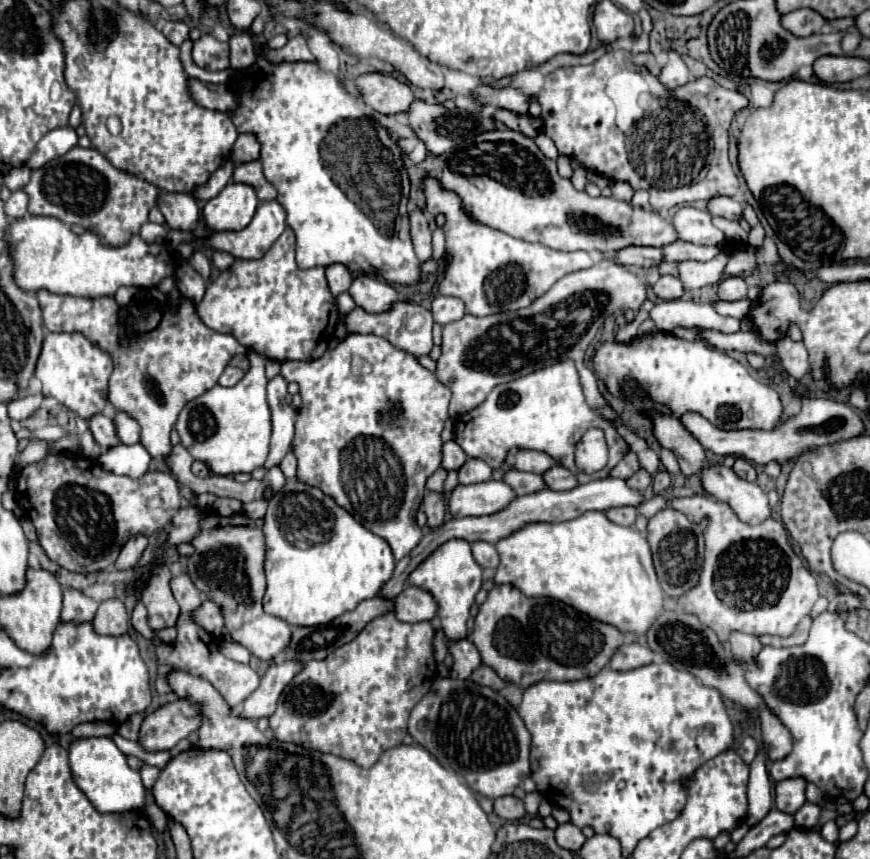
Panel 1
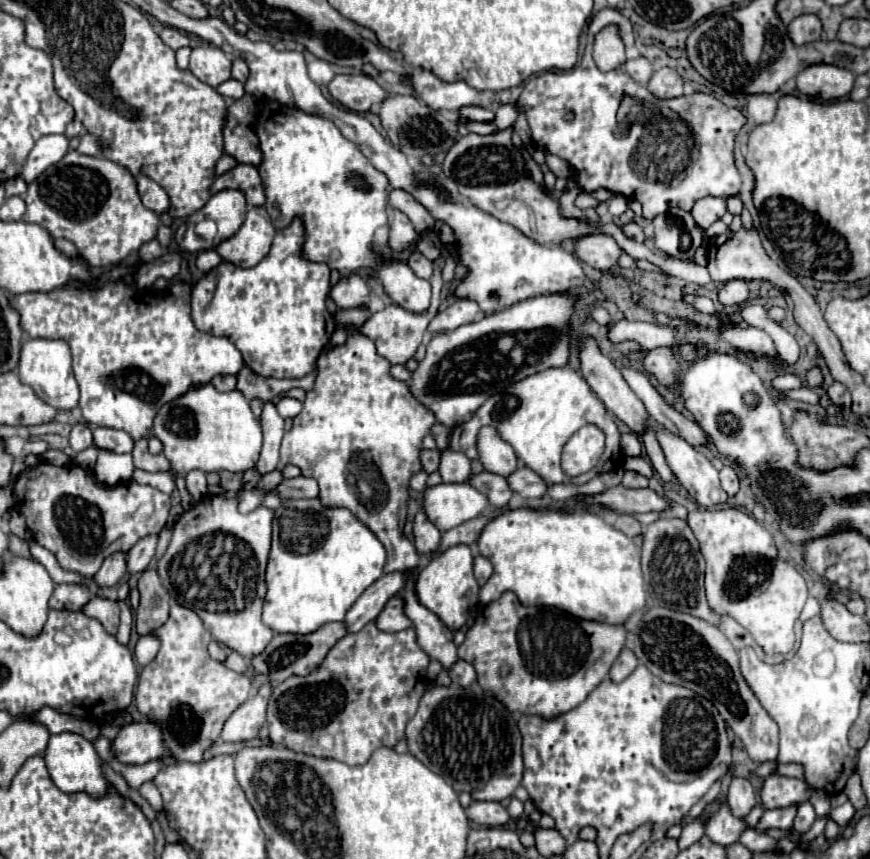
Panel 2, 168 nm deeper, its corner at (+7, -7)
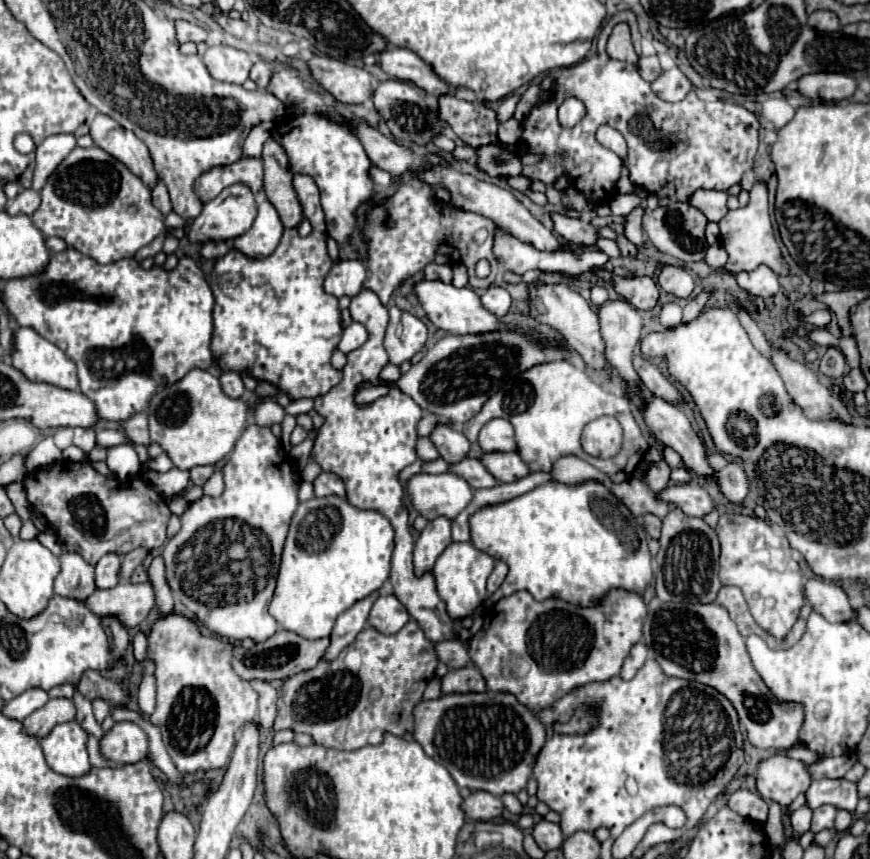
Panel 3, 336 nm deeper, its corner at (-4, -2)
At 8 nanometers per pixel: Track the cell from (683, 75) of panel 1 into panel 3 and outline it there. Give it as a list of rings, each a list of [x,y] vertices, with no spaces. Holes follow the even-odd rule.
[[[672,68],[662,72],[654,82],[652,82],[652,90],[658,98],[666,100],[666,102],[680,102],[686,98],[686,94],[692,90],[692,82],[686,78],[686,74],[680,68]]]

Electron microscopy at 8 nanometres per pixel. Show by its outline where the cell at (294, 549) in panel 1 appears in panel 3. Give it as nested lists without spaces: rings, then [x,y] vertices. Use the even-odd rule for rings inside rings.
[[[326,496],[326,498],[310,498],[306,502],[300,502],[294,516],[292,516],[292,524],[290,524],[290,532],[288,532],[288,538],[286,538],[286,544],[284,544],[284,554],[282,554],[282,564],[280,564],[280,570],[278,570],[278,586],[276,586],[276,592],[274,592],[274,598],[270,602],[270,614],[276,618],[276,622],[284,628],[284,630],[290,630],[290,632],[296,632],[296,634],[302,634],[304,638],[310,638],[310,640],[318,640],[318,638],[324,638],[332,632],[332,626],[336,622],[336,618],[346,612],[354,602],[366,598],[368,594],[376,592],[390,576],[390,556],[392,556],[392,550],[394,550],[394,528],[390,524],[390,520],[376,512],[376,510],[360,510],[352,504],[348,504],[344,498],[338,498],[338,496]]]

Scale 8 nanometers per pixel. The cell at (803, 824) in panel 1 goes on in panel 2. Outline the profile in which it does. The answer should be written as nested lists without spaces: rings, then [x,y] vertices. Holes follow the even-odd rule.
[[[809,801],[801,803],[799,809],[797,809],[797,817],[795,817],[795,825],[793,825],[793,829],[795,829],[797,833],[805,833],[805,831],[809,831],[809,827],[813,825],[813,821],[815,821],[813,805],[811,805]]]

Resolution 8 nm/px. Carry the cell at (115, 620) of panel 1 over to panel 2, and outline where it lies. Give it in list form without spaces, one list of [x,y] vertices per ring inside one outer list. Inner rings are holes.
[[[93,595],[93,599],[83,607],[83,613],[85,613],[85,615],[91,615],[93,619],[99,619],[101,625],[105,627],[105,631],[107,631],[109,635],[115,635],[115,633],[117,633],[119,613],[121,613],[117,601],[107,599],[107,597]]]

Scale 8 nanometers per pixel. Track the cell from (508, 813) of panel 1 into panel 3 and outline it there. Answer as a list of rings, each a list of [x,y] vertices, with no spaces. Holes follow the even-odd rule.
[[[472,792],[464,802],[462,802],[462,810],[468,818],[474,820],[492,820],[502,816],[504,812],[504,804],[498,796],[492,796],[488,792]]]

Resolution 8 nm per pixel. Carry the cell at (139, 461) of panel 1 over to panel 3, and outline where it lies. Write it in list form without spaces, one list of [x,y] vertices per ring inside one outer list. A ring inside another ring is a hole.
[[[120,444],[120,446],[108,448],[106,464],[108,464],[110,472],[118,478],[128,478],[142,470],[138,454],[134,452],[134,448],[130,444]]]

